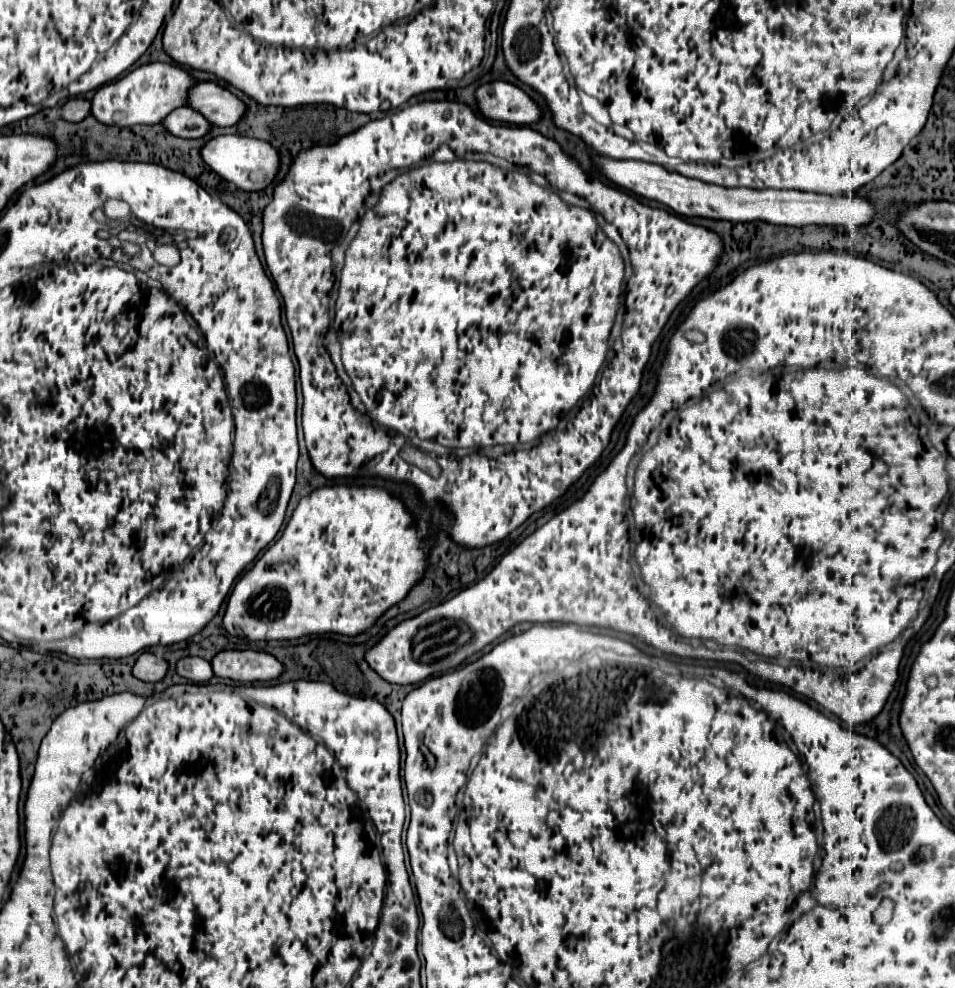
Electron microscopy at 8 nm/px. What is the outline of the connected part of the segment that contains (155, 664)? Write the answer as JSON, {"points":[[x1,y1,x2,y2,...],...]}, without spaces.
{"points":[[144,652,136,660,132,674,144,682,160,682,168,674,168,662,152,652]]}

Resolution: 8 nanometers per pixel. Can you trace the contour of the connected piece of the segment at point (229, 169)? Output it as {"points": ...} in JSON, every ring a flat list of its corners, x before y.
{"points":[[238,134,212,138,202,148,202,158,226,182,232,182,240,190,246,190,246,192,266,190,272,184,272,180,276,178,278,168,280,168,280,154,270,142,258,140,258,138,248,138,248,136,238,136]]}

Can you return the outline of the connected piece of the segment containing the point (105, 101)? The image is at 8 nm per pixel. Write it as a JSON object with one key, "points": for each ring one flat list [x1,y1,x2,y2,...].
{"points":[[150,62,144,64,120,80,104,84,98,88,92,100,92,116,102,124,116,126,134,126,134,124,160,124,172,110,188,104,188,90,196,80,176,64]]}

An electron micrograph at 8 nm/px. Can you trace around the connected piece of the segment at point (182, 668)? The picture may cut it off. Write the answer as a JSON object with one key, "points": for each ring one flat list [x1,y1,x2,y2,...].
{"points":[[192,656,182,658,182,660,178,662,176,670,178,670,180,676,188,678,188,680,194,682,194,684,208,684,210,678,214,678,212,664,210,664,208,660,204,660,204,658,196,658,196,656,194,656,194,658,192,658]]}

